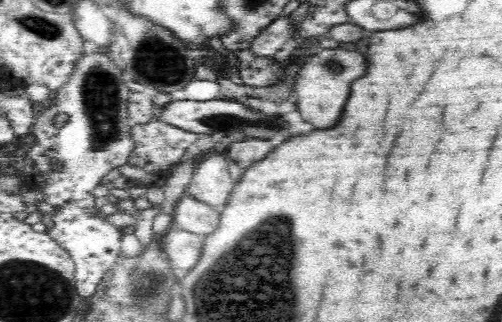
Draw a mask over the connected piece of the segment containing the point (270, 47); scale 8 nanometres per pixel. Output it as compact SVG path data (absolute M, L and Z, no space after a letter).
M279 16L268 27L262 28L259 34L250 42L249 51L256 55L256 59L267 59L278 53L282 45L292 35L292 20L289 16Z

